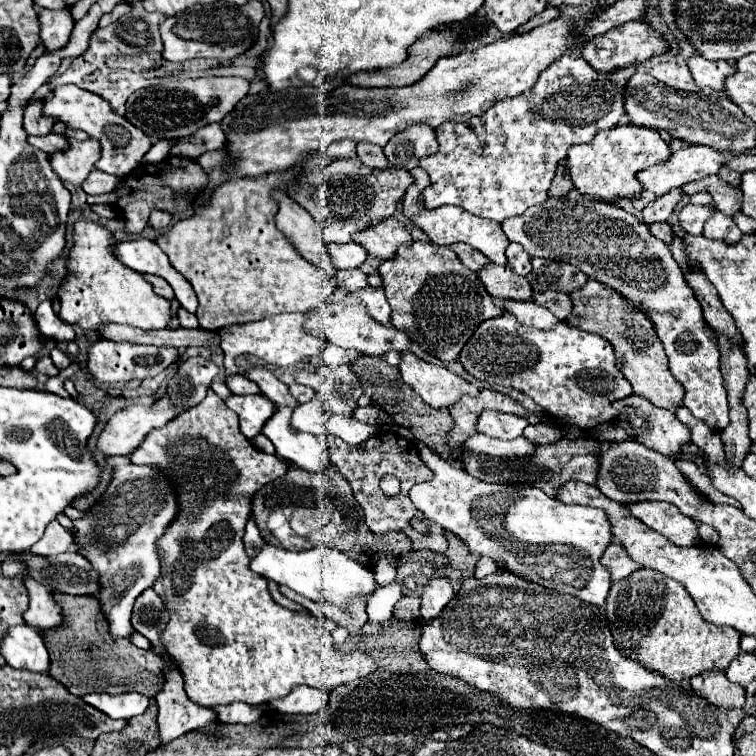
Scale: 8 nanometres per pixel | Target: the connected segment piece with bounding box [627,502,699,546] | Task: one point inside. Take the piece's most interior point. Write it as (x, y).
(666, 519)

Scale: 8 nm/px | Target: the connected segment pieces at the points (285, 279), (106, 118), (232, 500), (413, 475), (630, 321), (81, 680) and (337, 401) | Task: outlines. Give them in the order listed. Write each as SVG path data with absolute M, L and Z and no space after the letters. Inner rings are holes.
M297 166L295 170L285 170L285 176L269 174L263 178L227 180L215 190L209 206L201 208L191 218L177 222L169 232L157 238L157 246L169 256L171 266L181 272L197 292L199 308L195 316L199 318L201 328L221 330L233 324L247 324L283 312L305 312L323 306L325 300L335 292L329 276L309 260L295 254L293 246L275 226L277 202L271 198L271 190L283 188L287 192L289 184L295 180L295 174L301 168L303 166Z
M61 84L53 90L51 98L43 100L43 116L53 118L57 122L63 122L69 130L85 130L91 138L99 140L101 144L101 157L95 164L97 170L113 174L113 176L123 176L135 170L135 166L141 164L143 156L149 152L153 142L149 136L135 128L125 116L117 114L105 98L99 94L93 94L89 90L83 90L75 84Z
M211 388L199 406L185 410L161 428L153 428L145 436L143 446L139 446L129 460L133 464L153 466L175 490L177 516L157 542L161 574L153 582L153 588L169 614L169 622L161 630L159 638L163 648L177 662L191 702L205 708L227 706L237 700L263 704L289 694L297 684L329 692L335 686L363 678L377 668L375 662L361 650L347 654L333 650L333 638L321 628L317 616L295 614L277 606L269 594L267 580L249 570L249 558L241 538L245 534L245 524L251 518L253 496L265 484L283 478L289 466L277 454L261 452L251 440L243 438L237 414L229 410Z
M327 434L327 446L329 446L329 454L331 454L331 464L345 476L345 480L351 484L351 490L355 494L355 500L359 502L359 506L363 508L365 522L369 529L377 534L387 534L387 532L403 532L407 534L407 538L413 542L415 550L431 550L431 552L439 552L443 554L447 550L447 540L443 536L443 528L434 522L429 523L429 532L421 534L415 532L411 526L411 520L417 516L411 500L409 500L409 488L417 482L423 480L431 480L431 470L427 470L427 466L423 464L423 460L419 458L419 450L417 446L397 434L375 434L369 440L365 440L359 446L351 446L345 440ZM385 474L395 474L401 480L401 494L395 498L389 498L381 492L379 488L379 480Z
M589 278L581 290L575 290L571 294L571 302L573 310L565 318L565 324L603 336L613 346L617 366L633 386L635 394L641 394L647 400L651 400L655 406L667 410L675 410L675 406L683 402L683 388L669 372L663 344L655 334L651 320L639 308L633 308L619 292L603 286L593 278Z
M53 594L61 608L61 624L55 630L45 630L43 642L51 656L49 674L67 686L71 694L85 696L89 692L125 694L139 692L155 698L165 684L165 668L171 668L171 660L151 650L139 650L129 640L115 640L107 630L107 620L99 610L99 600L93 596L67 596Z
M341 364L335 368L327 368L321 366L317 372L297 372L295 380L299 384L311 386L315 390L315 396L311 402L301 404L293 416L291 416L291 426L297 432L311 432L311 434L325 434L325 424L333 414L343 414L343 416L351 416L353 410L357 408L357 398L363 394L361 386L359 386L359 378L351 372L349 364Z

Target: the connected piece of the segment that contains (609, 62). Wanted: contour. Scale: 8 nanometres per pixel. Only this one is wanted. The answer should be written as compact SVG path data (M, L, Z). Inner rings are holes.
M633 20L633 22L627 22L623 26L611 28L607 34L597 36L591 42L583 44L579 56L583 60L587 60L599 72L613 72L613 70L619 70L619 68L627 68L627 66L633 66L633 64L641 64L647 58L651 58L655 54L663 54L663 52L667 52L667 44L661 38L661 34L655 32L655 30L651 30L641 20L639 22Z

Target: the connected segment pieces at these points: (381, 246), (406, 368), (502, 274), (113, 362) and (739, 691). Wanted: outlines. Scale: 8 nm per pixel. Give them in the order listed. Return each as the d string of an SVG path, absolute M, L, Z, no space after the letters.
M389 218L377 222L375 226L371 226L371 230L365 230L363 234L355 234L353 242L361 244L367 254L377 258L379 262L385 262L395 256L399 246L411 246L413 238L399 220Z
M403 354L399 364L401 378L433 408L449 408L461 396L477 396L479 388L445 366L427 364L415 354Z
M489 262L477 270L477 276L493 298L501 298L501 300L509 300L509 298L529 300L531 298L531 286L527 278L515 274L509 266L499 266Z
M93 342L89 346L87 370L91 378L103 384L145 380L161 374L177 358L177 348L157 348L157 346L137 346L137 344L117 344L117 342Z
M707 670L707 672L691 678L691 688L697 696L705 698L709 704L723 708L723 710L743 708L743 704L745 704L745 688L729 682L723 670L721 672Z

